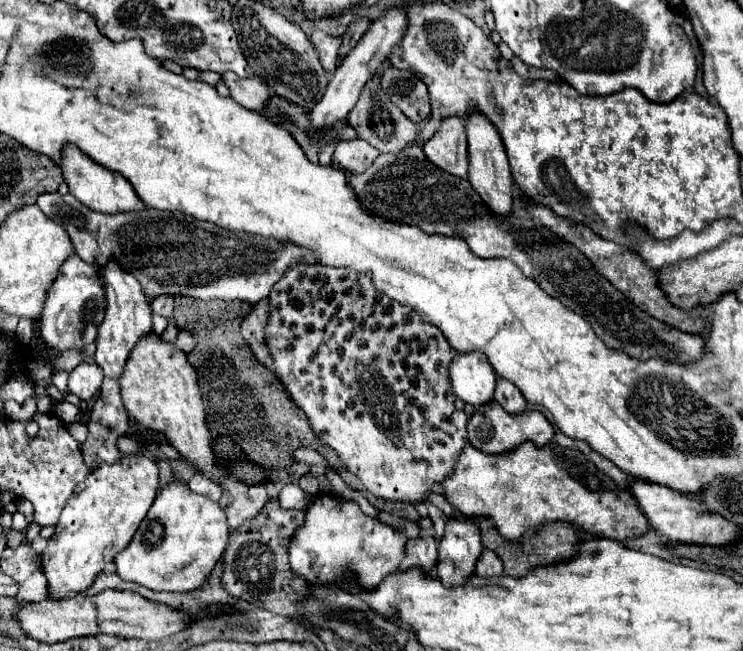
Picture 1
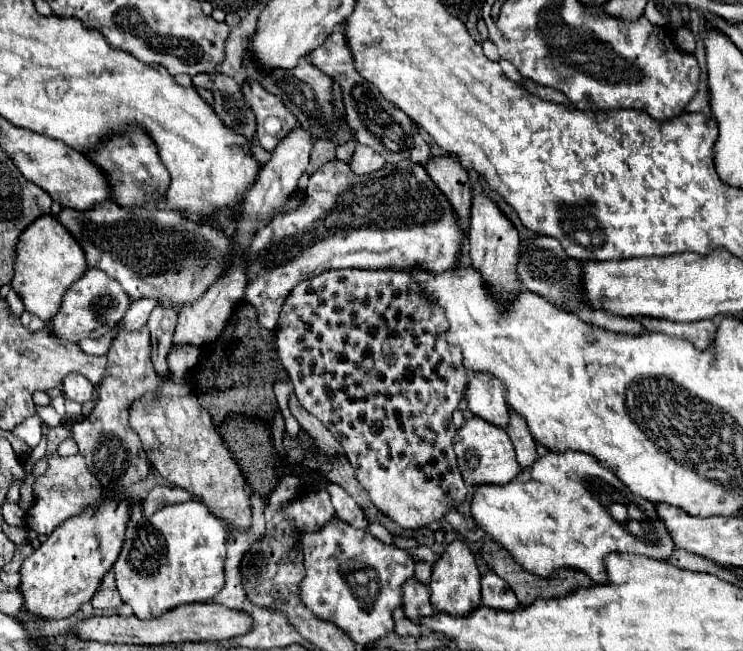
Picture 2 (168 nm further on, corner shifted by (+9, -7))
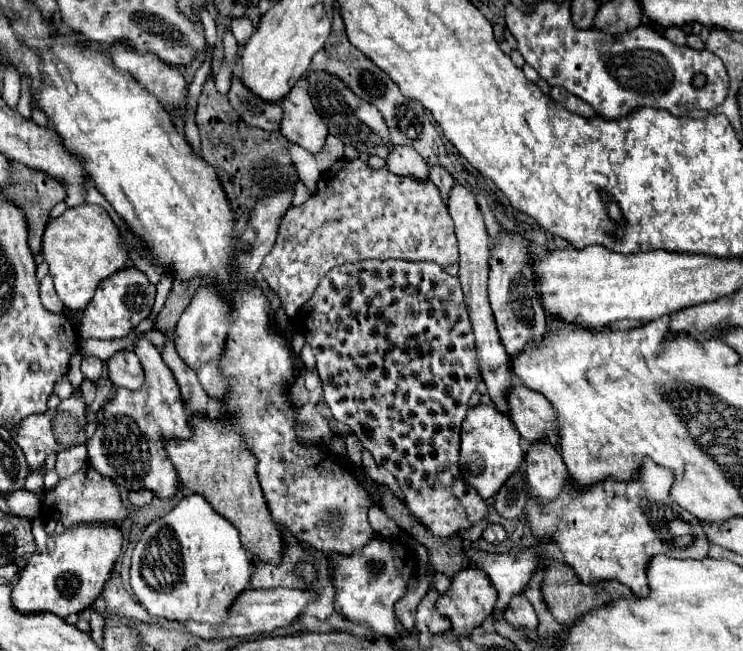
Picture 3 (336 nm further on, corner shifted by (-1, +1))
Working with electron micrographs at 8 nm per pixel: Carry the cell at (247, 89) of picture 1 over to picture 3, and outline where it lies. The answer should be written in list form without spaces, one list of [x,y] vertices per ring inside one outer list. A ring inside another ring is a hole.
[[[298,85],[292,87],[292,91],[280,101],[280,107],[284,111],[280,123],[282,137],[292,143],[298,143],[312,153],[318,153],[324,145],[328,131],[312,105],[308,91]]]

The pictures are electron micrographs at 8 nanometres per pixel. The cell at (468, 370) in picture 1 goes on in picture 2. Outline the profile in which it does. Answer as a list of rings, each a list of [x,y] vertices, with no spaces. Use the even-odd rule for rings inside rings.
[[[474,373],[466,389],[468,407],[474,415],[506,429],[510,421],[510,407],[506,403],[506,391],[496,377],[486,373]]]

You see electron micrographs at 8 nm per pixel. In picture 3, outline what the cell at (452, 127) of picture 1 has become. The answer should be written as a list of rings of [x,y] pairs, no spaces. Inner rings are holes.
[[[454,181],[454,187],[450,189],[450,197],[448,197],[448,211],[450,217],[454,219],[456,225],[456,237],[458,237],[458,247],[460,247],[460,285],[464,291],[464,301],[466,301],[466,309],[472,321],[472,331],[476,335],[476,349],[480,355],[480,371],[484,375],[484,383],[488,387],[488,393],[492,397],[492,401],[496,403],[498,411],[506,411],[506,401],[504,401],[504,393],[512,387],[514,377],[508,371],[508,353],[504,349],[504,345],[500,343],[498,331],[496,331],[496,323],[492,317],[492,309],[490,309],[490,301],[488,301],[488,291],[486,291],[486,281],[488,281],[488,251],[490,251],[490,237],[486,233],[486,225],[482,219],[482,211],[480,205],[476,201],[476,195],[460,185],[458,181]]]

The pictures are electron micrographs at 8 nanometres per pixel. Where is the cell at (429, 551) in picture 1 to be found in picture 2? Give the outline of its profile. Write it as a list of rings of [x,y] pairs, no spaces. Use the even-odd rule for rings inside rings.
[[[412,577],[410,583],[406,583],[406,587],[402,587],[402,589],[404,589],[402,607],[404,607],[404,613],[410,621],[420,623],[420,619],[436,615],[434,607],[430,605],[430,591],[426,585],[422,585],[420,581],[416,581]]]

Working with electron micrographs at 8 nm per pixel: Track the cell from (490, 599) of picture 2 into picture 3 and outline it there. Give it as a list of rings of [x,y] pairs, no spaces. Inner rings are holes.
[[[524,593],[514,595],[510,605],[504,609],[504,617],[512,627],[526,627],[526,629],[536,629],[538,627],[538,617],[536,611],[532,607],[532,603],[528,603],[528,599],[524,597]]]

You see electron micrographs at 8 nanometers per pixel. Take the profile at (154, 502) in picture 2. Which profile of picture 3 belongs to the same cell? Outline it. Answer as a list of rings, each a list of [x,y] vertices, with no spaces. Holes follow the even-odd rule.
[[[148,489],[132,491],[132,493],[128,495],[128,499],[130,499],[130,503],[132,503],[132,505],[136,505],[136,507],[146,507],[146,505],[150,505],[150,503],[152,503],[154,493],[152,493],[152,491],[148,491]]]

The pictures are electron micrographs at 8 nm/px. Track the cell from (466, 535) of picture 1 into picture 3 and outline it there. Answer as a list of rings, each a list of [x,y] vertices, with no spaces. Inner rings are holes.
[[[466,567],[452,577],[452,585],[446,593],[438,597],[436,609],[440,611],[440,615],[452,621],[452,629],[456,631],[456,635],[464,635],[464,633],[468,635],[474,627],[478,627],[492,613],[494,603],[496,603],[496,589],[492,587],[488,575],[484,575],[480,567]]]

